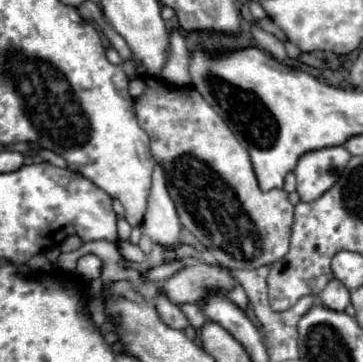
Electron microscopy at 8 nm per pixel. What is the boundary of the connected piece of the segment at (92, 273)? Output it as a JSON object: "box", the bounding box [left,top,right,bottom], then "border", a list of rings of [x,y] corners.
{"box":[76,255,102,281],"border":[[[84,255],[78,259],[78,267],[76,267],[76,275],[82,277],[84,281],[92,281],[100,275],[102,271],[102,261],[96,255]]]}

